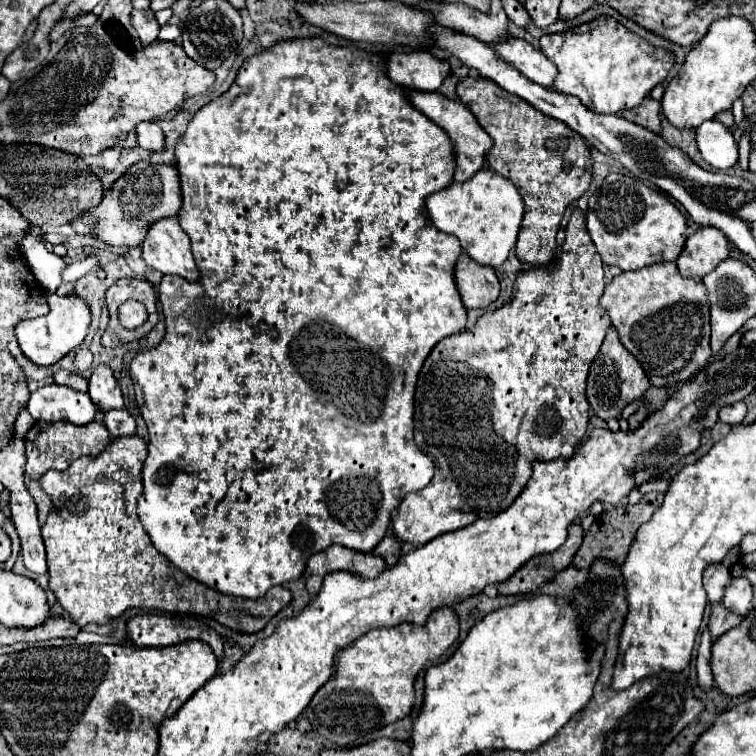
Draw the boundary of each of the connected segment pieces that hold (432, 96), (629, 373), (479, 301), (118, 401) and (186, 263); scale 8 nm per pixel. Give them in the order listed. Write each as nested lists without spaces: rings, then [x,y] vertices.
[[[413,91],[409,95],[409,99],[411,99],[413,107],[417,107],[423,115],[427,115],[433,123],[443,127],[449,133],[449,137],[453,139],[453,143],[457,145],[457,169],[455,169],[457,183],[467,181],[479,169],[483,169],[485,155],[493,147],[493,139],[485,133],[485,129],[479,125],[479,121],[473,117],[473,113],[461,101],[453,101],[441,93],[427,93],[427,91]]]
[[[611,327],[607,331],[607,337],[603,341],[601,351],[597,353],[591,371],[589,371],[589,379],[587,379],[587,399],[591,403],[591,409],[597,417],[601,419],[609,419],[609,417],[619,417],[619,411],[639,399],[647,389],[649,389],[649,379],[645,377],[645,371],[641,369],[641,365],[637,363],[637,359],[621,345],[617,331]]]
[[[461,253],[455,263],[455,285],[467,309],[487,309],[499,297],[499,279],[495,269],[477,265],[467,253]]]
[[[105,363],[93,369],[91,379],[89,379],[89,395],[99,405],[99,411],[123,407],[123,395],[121,395],[119,383],[113,377],[113,369]]]
[[[175,217],[153,223],[141,249],[145,263],[163,275],[179,275],[189,281],[199,279],[189,237]]]

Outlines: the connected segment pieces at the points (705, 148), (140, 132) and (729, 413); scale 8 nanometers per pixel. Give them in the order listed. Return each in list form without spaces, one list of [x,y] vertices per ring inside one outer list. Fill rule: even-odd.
[[[705,121],[697,127],[697,145],[703,159],[717,169],[729,169],[739,159],[731,129],[719,121]]]
[[[139,123],[137,125],[137,143],[139,147],[147,149],[147,151],[161,151],[165,147],[165,137],[163,131],[155,125],[155,123]]]
[[[739,401],[739,403],[733,403],[733,405],[723,407],[723,409],[719,411],[719,419],[721,419],[723,423],[733,425],[733,423],[741,423],[741,421],[745,419],[745,413],[747,413],[747,405],[745,405],[743,401]]]

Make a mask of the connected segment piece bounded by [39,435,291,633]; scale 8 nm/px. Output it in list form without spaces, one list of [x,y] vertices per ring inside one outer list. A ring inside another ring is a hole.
[[[127,435],[113,439],[103,453],[95,457],[79,457],[65,471],[47,471],[39,483],[47,491],[53,503],[53,511],[49,513],[43,525],[43,541],[47,549],[47,565],[49,565],[49,589],[55,593],[57,603],[71,615],[71,619],[83,627],[87,623],[105,625],[111,619],[119,617],[129,607],[141,609],[157,609],[165,613],[177,615],[193,615],[193,617],[211,617],[229,629],[239,629],[241,633],[257,633],[261,631],[271,617],[275,617],[283,607],[291,601],[291,591],[285,587],[273,587],[265,597],[245,599],[245,609],[241,609],[235,597],[219,593],[203,583],[189,579],[181,569],[171,565],[167,557],[163,557],[149,535],[145,533],[139,517],[137,517],[137,499],[143,493],[141,467],[147,457],[147,445],[139,435]]]

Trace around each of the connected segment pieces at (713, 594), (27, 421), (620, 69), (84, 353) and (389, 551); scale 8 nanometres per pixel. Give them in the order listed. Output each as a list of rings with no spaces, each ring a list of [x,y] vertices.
[[[709,565],[703,573],[703,587],[707,591],[709,603],[721,603],[725,595],[725,585],[729,585],[731,575],[729,569],[723,565]]]
[[[21,409],[19,417],[17,417],[17,421],[15,421],[15,437],[25,439],[27,431],[31,429],[31,425],[33,425],[33,417],[29,415],[29,411],[27,411],[27,409]]]
[[[607,15],[563,33],[543,35],[539,41],[545,57],[559,69],[553,89],[579,97],[585,107],[597,113],[619,113],[637,107],[655,85],[665,81],[669,69],[675,65],[671,51],[653,47]]]
[[[77,349],[77,355],[75,355],[75,367],[79,371],[85,371],[89,365],[91,365],[91,351],[89,349]]]
[[[387,535],[375,549],[373,549],[373,555],[379,555],[385,559],[387,567],[393,567],[399,557],[401,557],[401,551],[403,551],[403,543],[397,541],[395,535]]]

